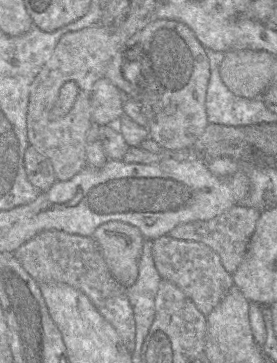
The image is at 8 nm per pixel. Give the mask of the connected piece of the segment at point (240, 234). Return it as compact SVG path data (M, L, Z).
M237 204L210 220L180 224L168 234L178 240L193 240L209 246L219 255L225 270L233 275L244 259L260 214L255 208Z

